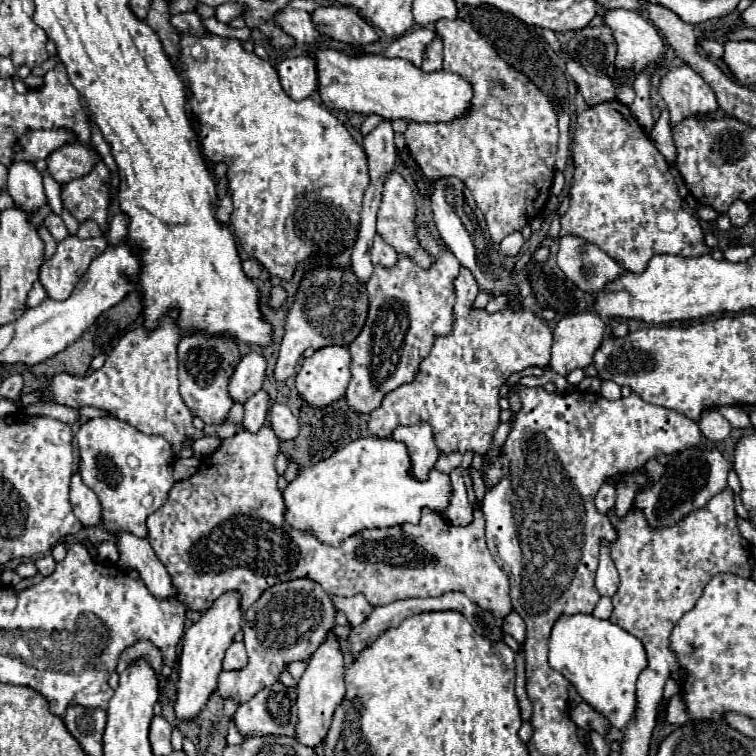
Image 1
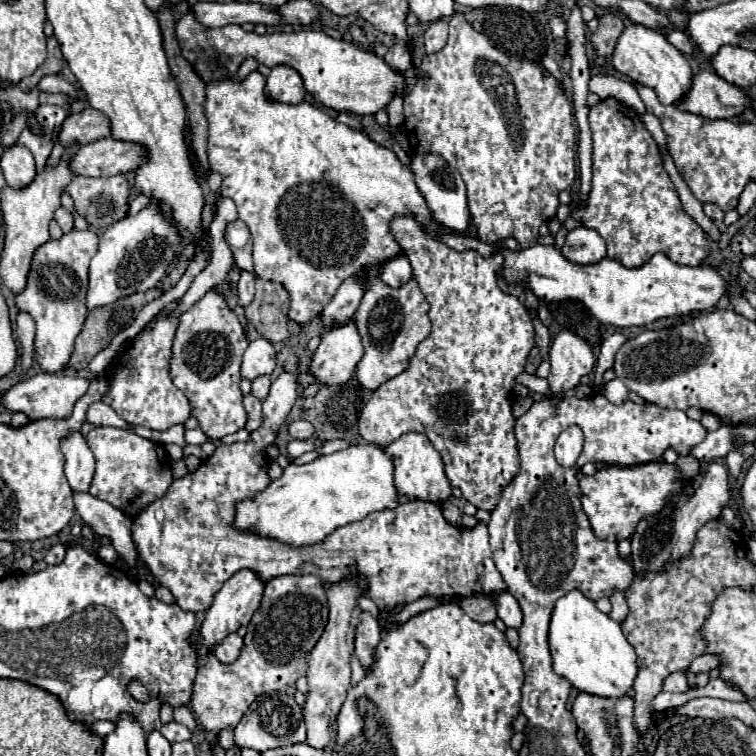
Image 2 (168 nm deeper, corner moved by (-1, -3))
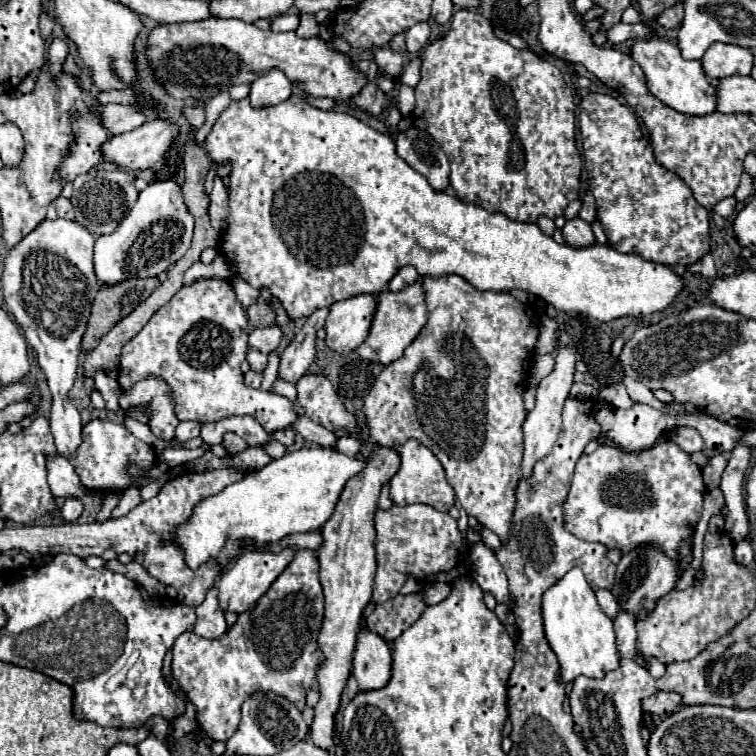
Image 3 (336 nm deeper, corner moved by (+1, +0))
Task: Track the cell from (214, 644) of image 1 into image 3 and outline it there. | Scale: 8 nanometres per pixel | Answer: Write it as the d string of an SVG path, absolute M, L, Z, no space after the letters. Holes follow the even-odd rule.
M257 548L257 550L243 552L221 574L221 580L219 580L221 608L229 610L229 612L237 612L237 614L251 608L267 592L267 588L275 582L275 578L287 568L287 564L293 560L293 556L295 556L295 548L283 548L281 552L271 552L269 548Z

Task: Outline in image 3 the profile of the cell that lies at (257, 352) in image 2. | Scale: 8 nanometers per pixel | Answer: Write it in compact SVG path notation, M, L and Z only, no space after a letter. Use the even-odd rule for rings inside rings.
M273 322L271 326L265 326L265 328L255 328L251 334L249 334L249 344L253 348L259 348L261 352L267 352L271 354L271 350L277 350L277 346L281 344L281 338L283 338L283 330L277 322Z

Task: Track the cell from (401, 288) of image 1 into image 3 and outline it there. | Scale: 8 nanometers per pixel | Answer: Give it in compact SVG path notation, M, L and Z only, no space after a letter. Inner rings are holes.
M421 280L403 288L401 292L389 292L389 290L381 292L379 308L373 316L371 332L365 338L365 342L357 348L357 352L365 360L375 360L379 364L391 364L403 354L407 344L415 340L415 336L421 332L425 322L427 322L427 306L425 306L425 292L421 286Z

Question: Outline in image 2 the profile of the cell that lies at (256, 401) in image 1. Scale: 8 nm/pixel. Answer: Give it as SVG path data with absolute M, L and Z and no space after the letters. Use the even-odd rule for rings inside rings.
M261 377L261 379L255 379L253 381L253 387L251 387L251 395L257 397L259 401L265 401L265 397L269 395L269 387L271 387L271 381L269 377Z

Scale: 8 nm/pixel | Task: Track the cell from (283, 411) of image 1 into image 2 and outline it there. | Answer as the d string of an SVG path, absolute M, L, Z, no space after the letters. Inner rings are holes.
M297 419L289 423L289 435L293 439L311 439L313 437L313 425L309 421Z

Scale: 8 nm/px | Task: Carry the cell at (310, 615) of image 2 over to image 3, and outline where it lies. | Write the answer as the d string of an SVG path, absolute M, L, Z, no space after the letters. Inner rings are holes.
M299 550L283 574L271 584L271 588L257 600L253 608L239 614L235 624L228 626L227 632L217 640L195 636L193 632L183 632L173 644L171 672L179 688L189 696L197 708L197 722L211 740L227 742L241 720L241 704L255 692L275 692L297 706L299 712L305 708L307 690L319 690L317 670L323 662L323 652L319 650L317 636L323 624L323 590L319 584L319 562L317 552Z

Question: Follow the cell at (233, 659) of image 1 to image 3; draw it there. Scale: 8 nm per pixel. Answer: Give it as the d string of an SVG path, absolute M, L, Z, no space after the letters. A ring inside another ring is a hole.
M211 586L205 594L205 600L195 608L197 622L195 622L195 634L203 638L219 638L223 632L227 632L227 622L223 618L223 610L219 608L217 600L217 586Z

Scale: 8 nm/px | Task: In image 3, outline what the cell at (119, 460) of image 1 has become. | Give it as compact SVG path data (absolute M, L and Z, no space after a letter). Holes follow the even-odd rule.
M93 418L87 422L81 430L83 442L77 446L77 450L71 454L71 464L75 472L81 478L81 484L85 488L93 490L125 490L131 486L131 478L127 474L127 466L135 462L141 468L147 468L155 462L155 452L149 444L137 440L125 426L109 422L109 420L99 420Z

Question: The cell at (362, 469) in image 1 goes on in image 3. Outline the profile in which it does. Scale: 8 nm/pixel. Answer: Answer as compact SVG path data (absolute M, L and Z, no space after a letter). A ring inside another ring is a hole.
M311 446L287 452L283 458L247 472L239 482L197 502L187 522L175 528L171 542L181 546L191 570L209 560L225 570L241 552L253 546L273 544L297 532L319 530L331 518L347 480L363 468L361 458L349 458L331 448Z

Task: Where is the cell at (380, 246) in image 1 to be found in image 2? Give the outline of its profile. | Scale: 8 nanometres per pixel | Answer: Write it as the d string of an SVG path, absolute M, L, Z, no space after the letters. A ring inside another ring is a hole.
M403 255L391 257L379 265L379 277L389 283L391 287L401 287L401 283L409 281L413 277L411 265Z

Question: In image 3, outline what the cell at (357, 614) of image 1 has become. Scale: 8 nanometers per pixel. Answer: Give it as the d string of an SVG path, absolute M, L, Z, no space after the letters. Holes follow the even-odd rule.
M367 628L359 632L351 674L359 682L361 692L387 686L387 680L391 680L391 648L379 634Z

